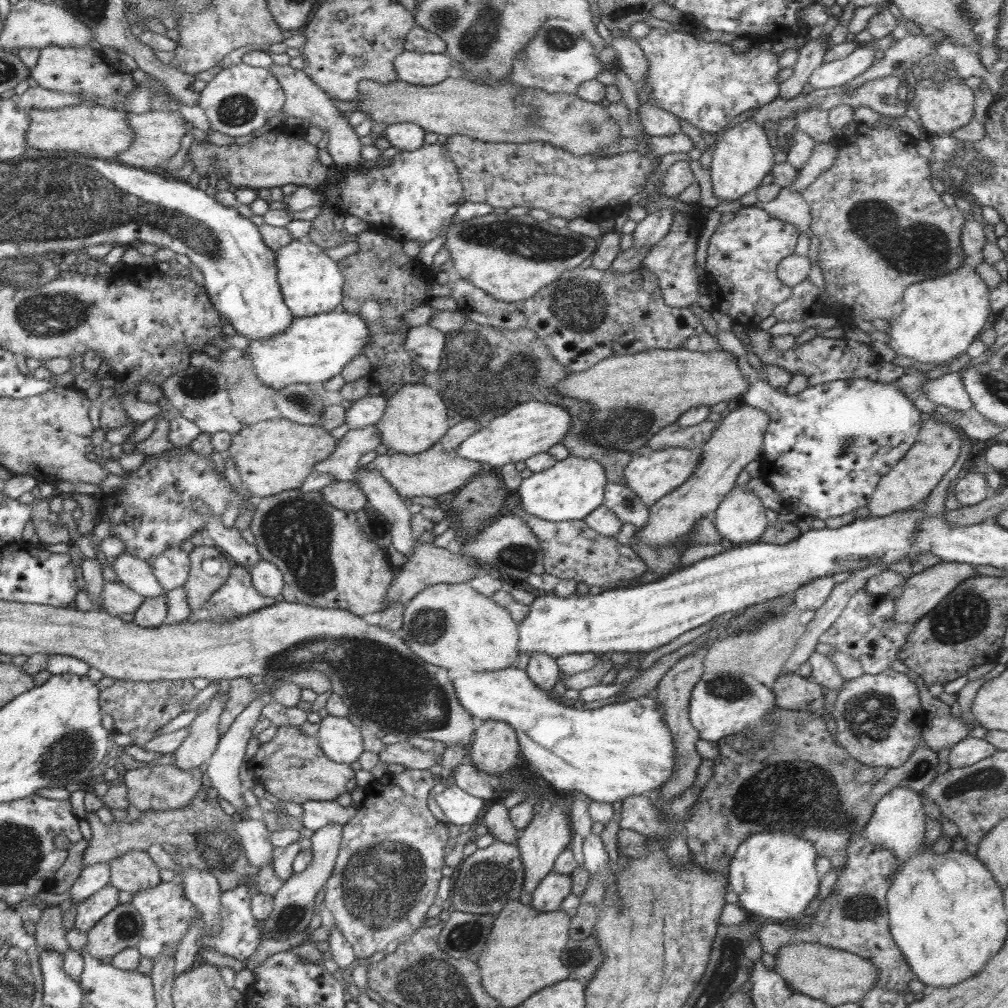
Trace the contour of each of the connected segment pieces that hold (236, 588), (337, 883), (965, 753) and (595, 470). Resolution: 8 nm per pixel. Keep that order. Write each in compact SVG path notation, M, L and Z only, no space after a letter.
M234 564L226 582L202 608L190 612L188 621L234 619L274 603L276 597L261 595L254 588L249 569Z
M406 769L400 774L385 773L378 779L372 779L365 788L366 794L362 800L361 806L356 810L356 816L352 818L344 827L342 827L342 835L340 848L335 860L334 870L328 877L326 882L326 893L324 894L324 902L326 908L331 911L334 916L335 926L342 932L342 936L350 943L353 948L354 954L357 959L369 958L374 952L382 952L390 944L390 942L396 942L399 944L406 942L412 934L416 934L416 930L420 930L424 926L424 922L427 922L428 910L432 904L437 903L438 894L438 882L443 877L442 868L444 868L444 857L447 852L444 851L446 844L450 838L448 831L448 823L440 822L436 816L432 815L430 809L428 809L428 794L432 787L437 784L440 774L435 770L422 771L417 769Z
M968 736L960 741L951 747L950 756L948 756L951 769L972 766L972 763L980 762L999 751L996 746L984 739Z
M568 455L566 459L556 461L552 468L522 479L518 493L522 508L531 515L552 522L580 521L602 505L605 487L608 484L604 466L600 462Z

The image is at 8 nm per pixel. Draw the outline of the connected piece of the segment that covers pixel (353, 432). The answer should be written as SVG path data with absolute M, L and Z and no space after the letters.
M376 425L349 429L344 437L338 440L332 456L318 462L312 472L328 472L334 476L334 480L355 482L360 457L366 452L376 450L380 444L380 431L376 429Z

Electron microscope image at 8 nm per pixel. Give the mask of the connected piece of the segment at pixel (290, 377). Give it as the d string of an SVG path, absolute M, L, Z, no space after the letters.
M344 310L294 318L288 330L274 334L270 339L249 341L249 354L244 357L252 361L252 368L264 385L274 390L292 383L313 384L341 374L347 362L362 355L371 342L366 323L362 317Z

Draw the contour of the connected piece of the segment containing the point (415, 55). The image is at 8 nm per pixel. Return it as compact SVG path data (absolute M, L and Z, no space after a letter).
M402 51L394 61L398 79L413 85L440 84L453 75L454 61L444 54L432 52Z

